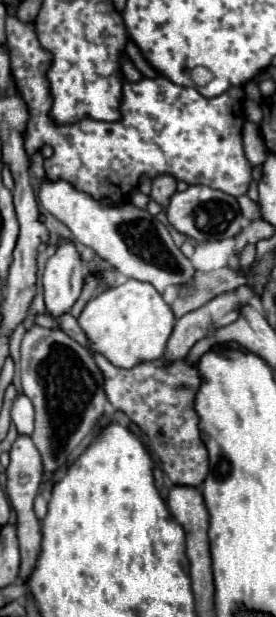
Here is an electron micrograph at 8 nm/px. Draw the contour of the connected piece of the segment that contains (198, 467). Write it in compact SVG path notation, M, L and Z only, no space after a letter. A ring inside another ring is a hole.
M98 352L92 356L104 372L104 390L108 400L146 434L154 454L160 460L162 472L172 480L174 486L200 486L208 476L210 460L206 444L200 438L200 418L194 410L194 398L202 386L198 362L188 364L186 360L174 360L170 364L166 358L158 358L140 362L130 370L122 370Z

